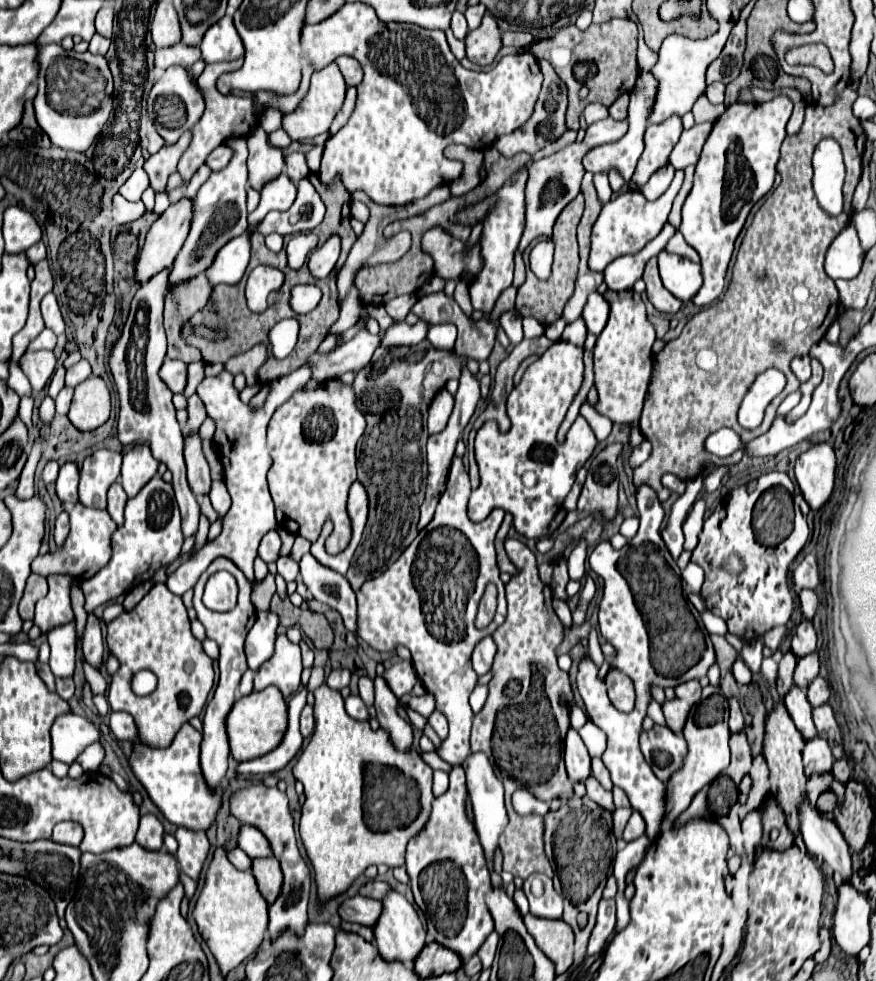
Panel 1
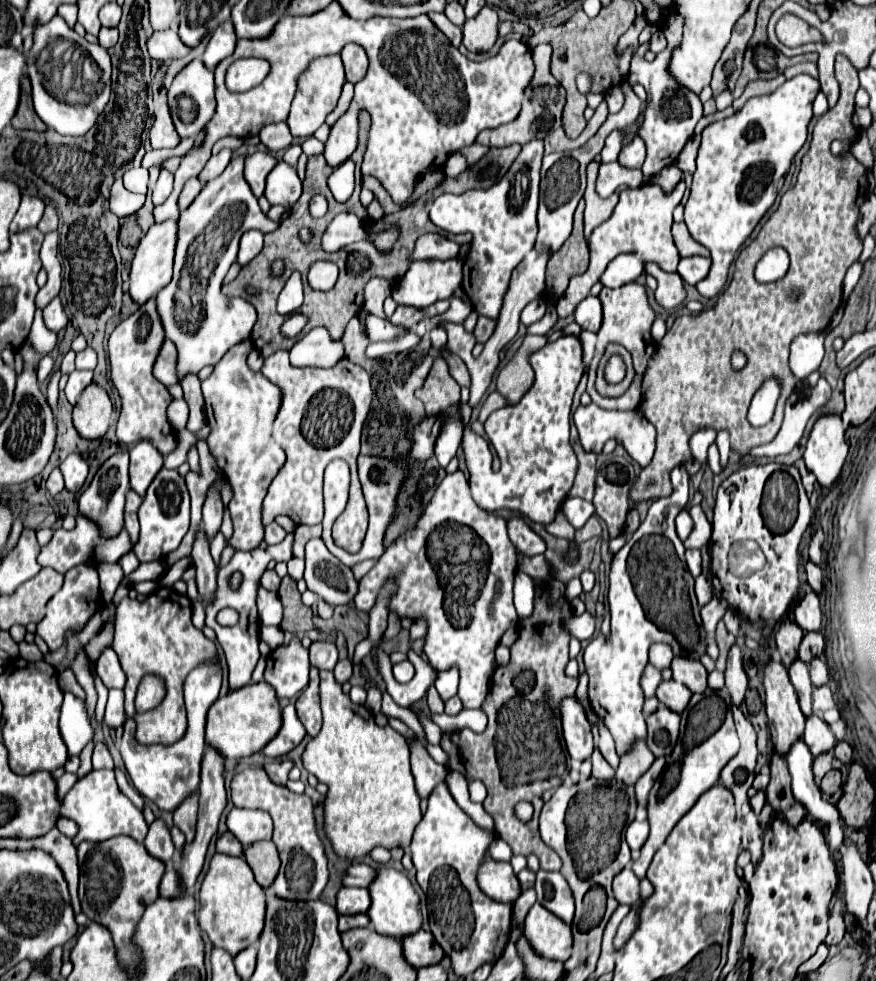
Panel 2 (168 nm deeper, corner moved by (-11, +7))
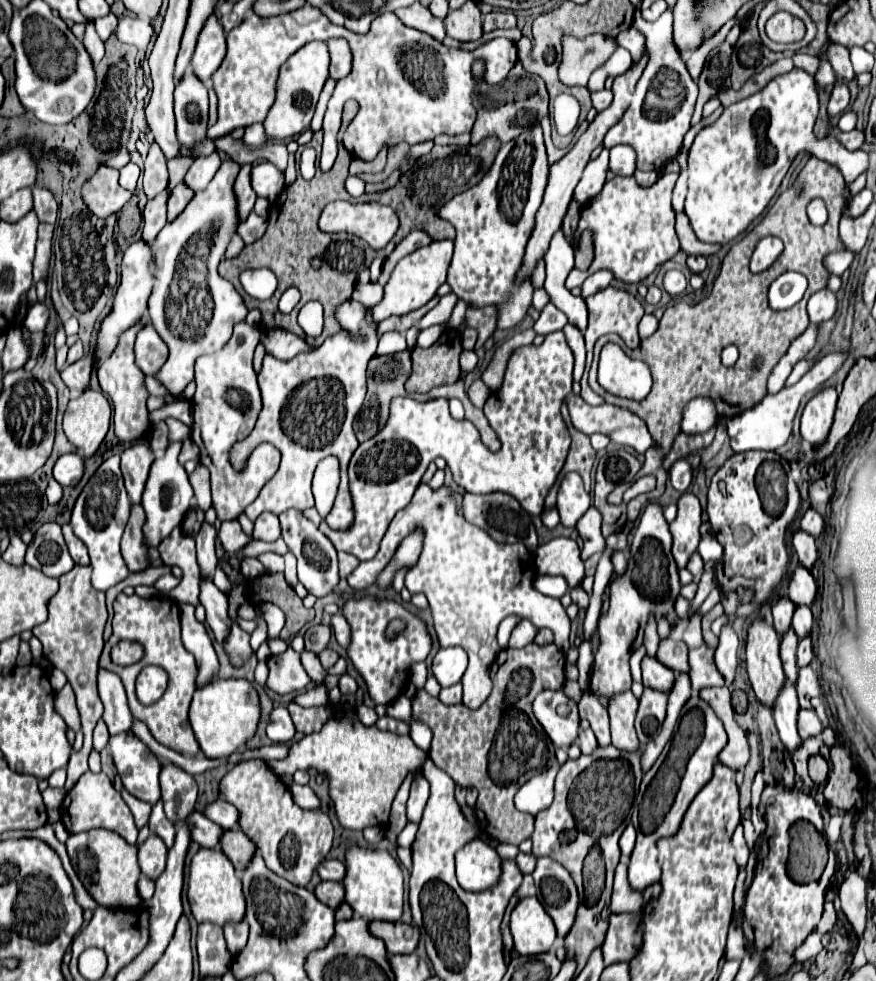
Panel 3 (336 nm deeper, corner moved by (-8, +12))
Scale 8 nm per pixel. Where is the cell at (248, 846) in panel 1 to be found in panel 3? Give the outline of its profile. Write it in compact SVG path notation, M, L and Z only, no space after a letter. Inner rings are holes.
M222 797L216 799L216 801L212 801L212 803L208 803L202 813L210 821L214 821L216 825L220 825L222 829L234 829L236 827L236 807L232 807Z

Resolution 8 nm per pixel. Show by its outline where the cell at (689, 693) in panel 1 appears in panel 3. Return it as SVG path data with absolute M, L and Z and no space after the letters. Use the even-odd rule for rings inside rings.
M672 637L662 639L656 651L656 659L666 667L670 667L672 671L688 673L688 647L680 639L672 639Z

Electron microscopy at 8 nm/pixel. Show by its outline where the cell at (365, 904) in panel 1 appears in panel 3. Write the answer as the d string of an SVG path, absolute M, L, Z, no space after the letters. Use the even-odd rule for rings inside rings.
M322 881L316 885L314 895L316 899L320 899L320 903L336 909L340 901L344 901L344 887L340 887L340 883L336 881Z

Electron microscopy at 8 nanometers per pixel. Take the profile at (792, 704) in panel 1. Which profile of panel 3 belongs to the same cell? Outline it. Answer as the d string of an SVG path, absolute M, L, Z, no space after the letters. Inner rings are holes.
M788 629L782 639L780 639L780 659L782 659L782 665L784 665L784 673L786 673L786 679L790 683L796 681L796 671L798 671L798 665L796 665L796 643L798 643L798 637L792 629Z

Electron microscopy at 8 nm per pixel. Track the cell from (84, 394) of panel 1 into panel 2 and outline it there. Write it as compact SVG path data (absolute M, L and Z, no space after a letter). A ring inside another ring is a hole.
M91 382L73 408L73 424L77 432L87 440L103 438L111 424L111 414L113 404L107 390Z

